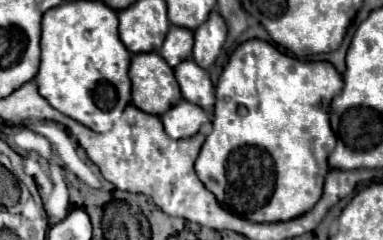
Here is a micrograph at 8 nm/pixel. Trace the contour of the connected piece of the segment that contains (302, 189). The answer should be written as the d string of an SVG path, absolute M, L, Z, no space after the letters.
M248 40L248 42L240 44L234 50L234 54L230 56L230 62L222 70L220 80L216 84L216 110L214 110L212 132L206 136L206 142L204 142L204 146L200 150L200 156L196 160L198 178L216 196L216 200L222 206L226 206L230 210L236 210L234 214L238 214L242 218L248 218L250 222L286 222L286 220L292 220L292 218L298 218L298 216L306 214L310 208L314 208L314 204L322 196L324 178L328 174L328 154L334 150L334 144L336 144L332 128L330 128L330 118L328 118L330 100L340 90L342 90L342 76L336 72L336 68L330 62L302 62L294 56L288 56L286 52L278 50L276 46L272 46L270 42L264 42L264 40Z

